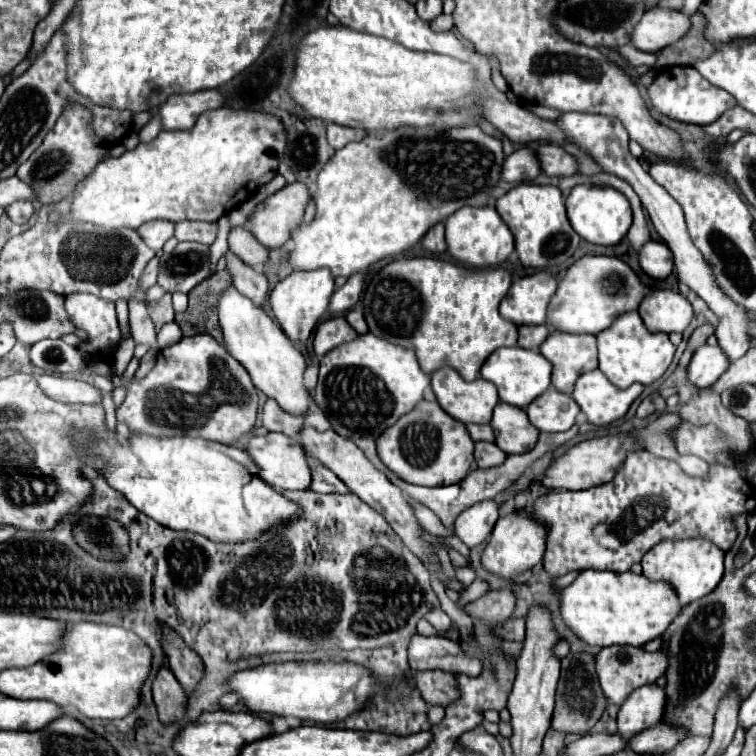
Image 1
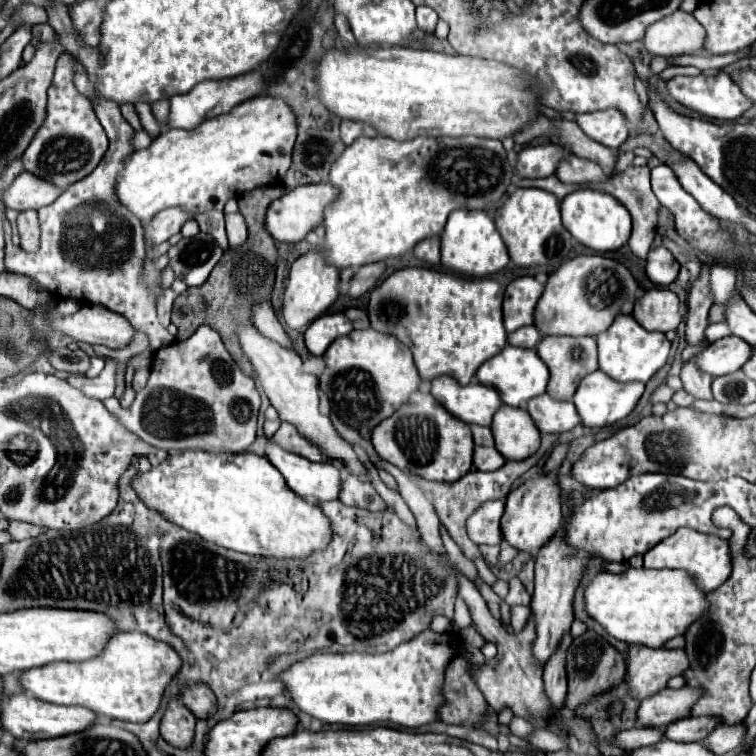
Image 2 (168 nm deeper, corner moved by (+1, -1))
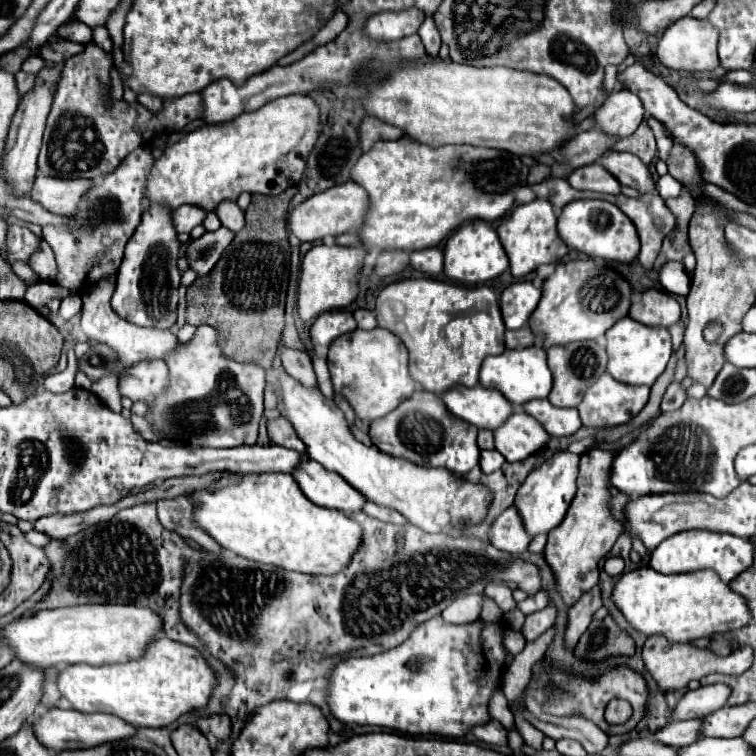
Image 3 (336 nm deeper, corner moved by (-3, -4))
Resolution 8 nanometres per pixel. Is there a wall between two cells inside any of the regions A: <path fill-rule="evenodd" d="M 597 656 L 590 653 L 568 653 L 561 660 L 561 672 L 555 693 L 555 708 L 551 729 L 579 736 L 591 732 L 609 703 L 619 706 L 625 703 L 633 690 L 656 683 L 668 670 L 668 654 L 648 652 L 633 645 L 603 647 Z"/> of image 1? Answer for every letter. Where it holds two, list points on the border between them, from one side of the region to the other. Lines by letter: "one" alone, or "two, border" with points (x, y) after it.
A: two, border (595, 656), (594, 664), (599, 685), (609, 702)

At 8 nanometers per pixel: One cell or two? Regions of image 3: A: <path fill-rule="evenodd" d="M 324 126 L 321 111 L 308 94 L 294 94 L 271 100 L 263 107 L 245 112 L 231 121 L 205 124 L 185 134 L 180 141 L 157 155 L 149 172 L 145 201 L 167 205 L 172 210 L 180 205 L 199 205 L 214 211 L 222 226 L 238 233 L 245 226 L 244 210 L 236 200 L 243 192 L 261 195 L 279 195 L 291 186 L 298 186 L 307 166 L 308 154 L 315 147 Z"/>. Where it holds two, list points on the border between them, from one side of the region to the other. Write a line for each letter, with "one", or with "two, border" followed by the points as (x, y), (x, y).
A: two, border (235, 200), (223, 199), (214, 210)

